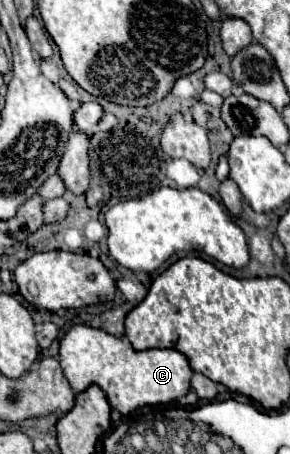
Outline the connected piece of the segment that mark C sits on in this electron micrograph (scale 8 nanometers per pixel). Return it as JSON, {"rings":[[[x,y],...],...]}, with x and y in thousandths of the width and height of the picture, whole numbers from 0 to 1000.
{"rings":[[[255,716],[207,751],[207,804],[241,852],[276,866],[310,848],[338,848],[386,901],[441,914],[497,892],[593,888],[655,861],[662,808],[648,791],[607,769],[510,769],[462,773],[441,751],[421,751],[352,725],[303,716]]]}

